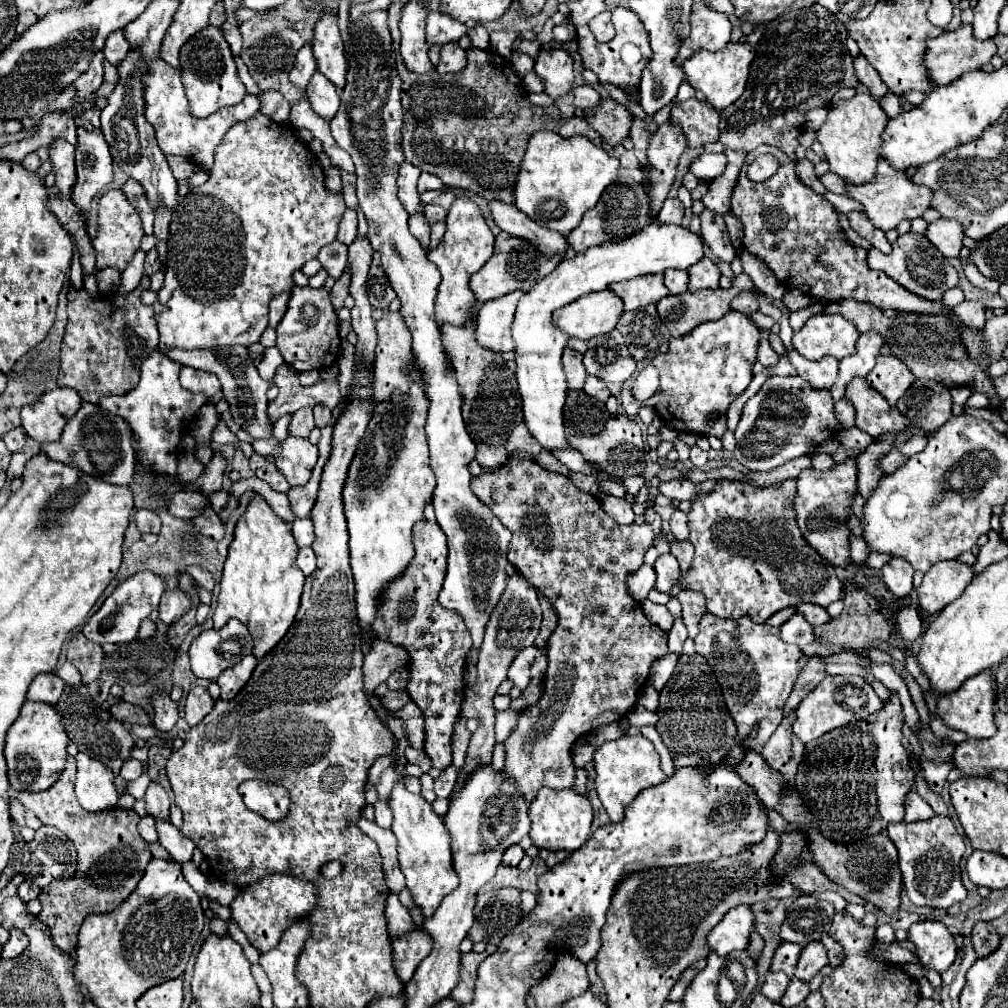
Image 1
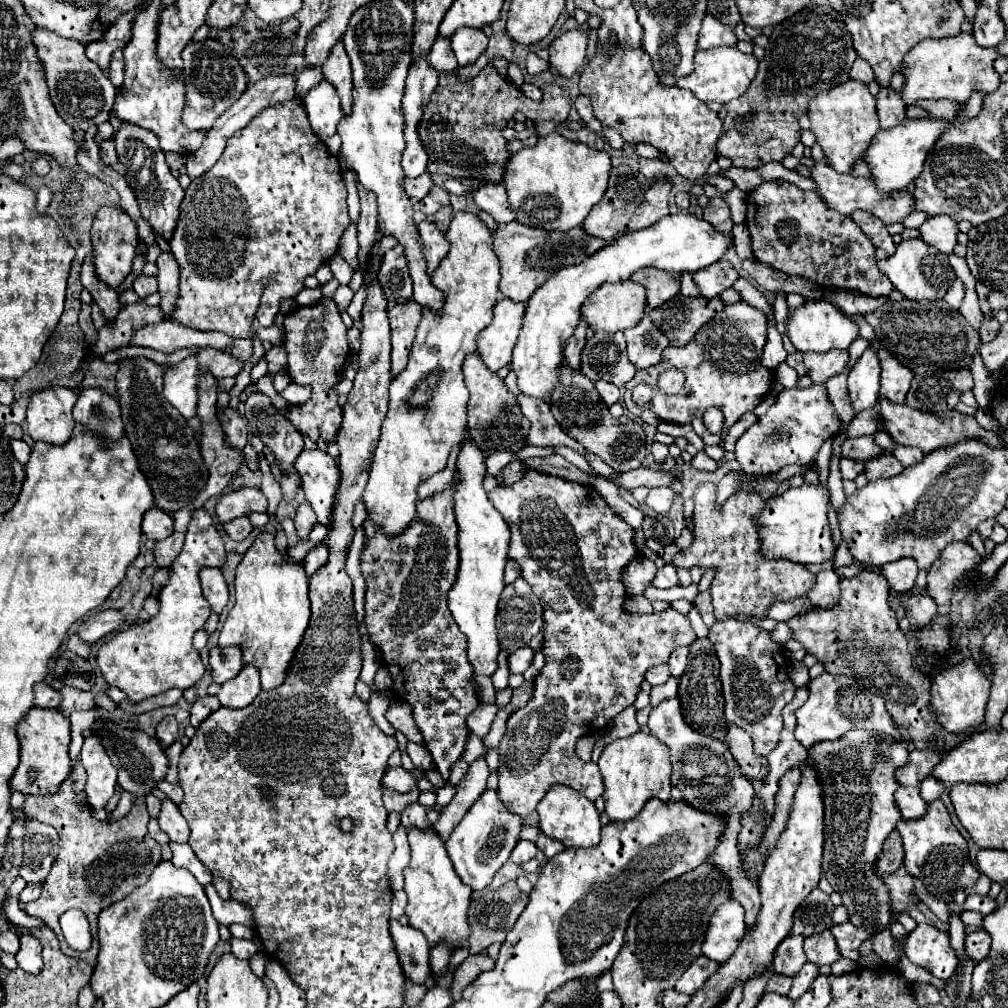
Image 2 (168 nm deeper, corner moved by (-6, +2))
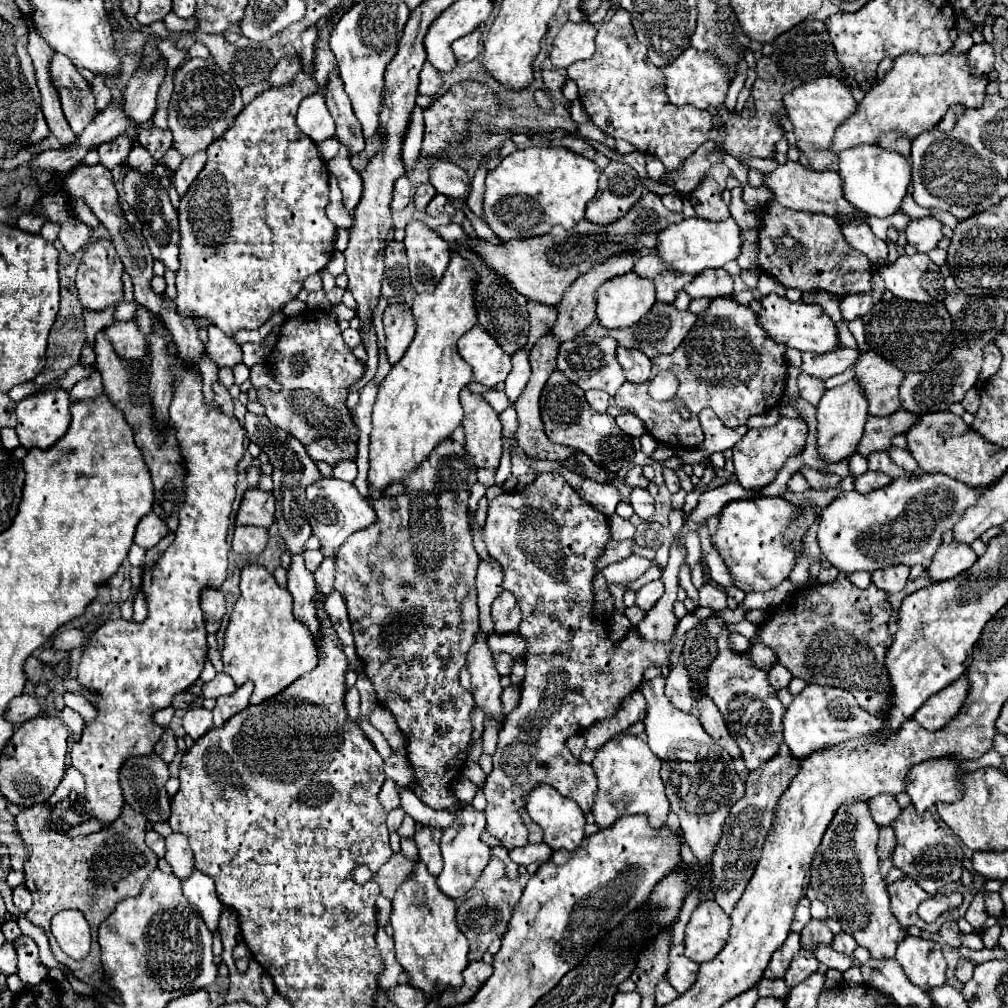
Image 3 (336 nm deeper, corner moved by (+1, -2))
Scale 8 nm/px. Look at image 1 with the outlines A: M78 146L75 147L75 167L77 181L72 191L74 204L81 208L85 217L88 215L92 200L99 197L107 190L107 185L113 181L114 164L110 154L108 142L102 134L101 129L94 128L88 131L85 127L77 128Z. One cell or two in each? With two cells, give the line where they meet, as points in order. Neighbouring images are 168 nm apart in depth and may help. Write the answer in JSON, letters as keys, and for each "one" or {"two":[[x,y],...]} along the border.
{"A":"one"}

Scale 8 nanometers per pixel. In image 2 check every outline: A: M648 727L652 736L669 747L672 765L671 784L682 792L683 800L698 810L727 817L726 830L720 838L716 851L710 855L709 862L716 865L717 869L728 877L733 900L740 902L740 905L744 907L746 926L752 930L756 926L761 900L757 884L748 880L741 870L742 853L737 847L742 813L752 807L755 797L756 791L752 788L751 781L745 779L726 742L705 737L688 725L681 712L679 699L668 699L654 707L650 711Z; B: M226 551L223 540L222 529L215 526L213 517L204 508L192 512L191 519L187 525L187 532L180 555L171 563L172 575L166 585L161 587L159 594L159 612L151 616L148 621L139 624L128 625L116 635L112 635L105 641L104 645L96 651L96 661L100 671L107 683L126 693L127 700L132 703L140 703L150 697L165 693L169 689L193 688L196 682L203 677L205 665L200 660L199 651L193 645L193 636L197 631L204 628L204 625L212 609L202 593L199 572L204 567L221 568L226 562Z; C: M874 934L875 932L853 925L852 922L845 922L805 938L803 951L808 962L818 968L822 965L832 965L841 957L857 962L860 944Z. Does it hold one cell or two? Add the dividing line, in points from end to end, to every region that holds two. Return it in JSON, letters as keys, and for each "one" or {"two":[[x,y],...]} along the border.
{"A":"one","B":"one","C":{"two":[[830,930],[836,943],[841,956]]}}

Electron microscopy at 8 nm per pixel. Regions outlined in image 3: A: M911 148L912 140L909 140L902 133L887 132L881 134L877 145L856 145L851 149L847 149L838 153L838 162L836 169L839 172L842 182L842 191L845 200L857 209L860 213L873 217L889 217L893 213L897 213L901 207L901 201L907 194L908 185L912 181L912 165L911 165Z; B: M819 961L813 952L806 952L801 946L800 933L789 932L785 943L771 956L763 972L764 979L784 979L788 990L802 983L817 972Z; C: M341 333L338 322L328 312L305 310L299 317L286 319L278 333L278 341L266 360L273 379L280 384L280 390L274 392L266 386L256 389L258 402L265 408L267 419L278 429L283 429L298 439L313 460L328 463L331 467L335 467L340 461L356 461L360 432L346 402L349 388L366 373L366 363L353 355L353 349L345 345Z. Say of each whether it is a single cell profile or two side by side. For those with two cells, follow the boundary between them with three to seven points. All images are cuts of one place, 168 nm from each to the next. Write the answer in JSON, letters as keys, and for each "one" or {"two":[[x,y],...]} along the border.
{"A":{"two":[[877,144],[893,151],[909,158]]},"B":{"two":[[802,948],[792,957],[789,966],[784,972],[784,978]]},"C":"one"}

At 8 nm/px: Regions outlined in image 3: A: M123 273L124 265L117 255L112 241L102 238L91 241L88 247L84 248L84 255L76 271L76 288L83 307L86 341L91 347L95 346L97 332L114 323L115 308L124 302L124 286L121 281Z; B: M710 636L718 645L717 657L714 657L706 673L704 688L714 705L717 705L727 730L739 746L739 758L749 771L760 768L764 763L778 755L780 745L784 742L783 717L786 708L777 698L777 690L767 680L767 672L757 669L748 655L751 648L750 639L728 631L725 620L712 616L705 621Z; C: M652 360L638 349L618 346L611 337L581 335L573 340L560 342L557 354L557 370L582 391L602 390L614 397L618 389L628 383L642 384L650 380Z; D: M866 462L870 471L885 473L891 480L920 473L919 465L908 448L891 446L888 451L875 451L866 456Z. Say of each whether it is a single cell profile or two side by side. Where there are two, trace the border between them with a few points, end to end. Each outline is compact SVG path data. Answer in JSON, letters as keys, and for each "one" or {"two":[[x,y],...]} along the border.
{"A":{"two":[[83,308],[97,312],[109,306],[114,308]]},"B":{"two":[[731,632],[729,647],[736,653],[747,653]]},"C":{"two":[[618,346],[615,349],[615,357],[622,368],[626,381]]},"D":{"two":[[888,451],[888,456],[896,464],[905,471],[914,471],[916,473]]}}

